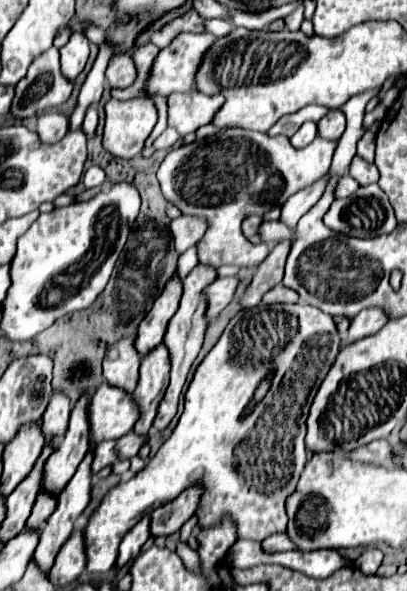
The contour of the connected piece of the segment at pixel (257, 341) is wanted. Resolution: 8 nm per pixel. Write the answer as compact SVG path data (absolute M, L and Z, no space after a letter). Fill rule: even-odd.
M276 303L258 305L234 315L218 343L198 365L184 397L184 411L172 435L162 443L158 453L142 471L108 491L102 505L92 513L88 527L84 529L88 571L110 571L118 559L118 545L122 537L134 527L134 523L138 523L144 515L152 513L162 503L174 499L174 495L190 487L190 483L202 483L206 489L196 511L202 529L218 523L224 513L230 513L238 525L238 539L264 541L272 533L286 531L288 515L284 501L296 489L306 463L304 435L308 409L338 351L340 337L336 323L318 307L300 303ZM266 381L270 381L270 387L264 387Z

